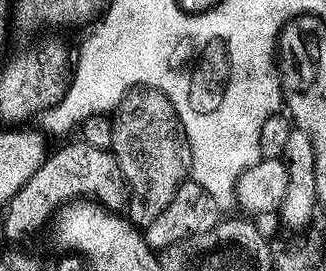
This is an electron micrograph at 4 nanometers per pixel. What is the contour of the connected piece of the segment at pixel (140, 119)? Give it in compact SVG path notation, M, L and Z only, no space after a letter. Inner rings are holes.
M138 86L132 92L128 92L118 102L111 119L113 124L111 151L117 157L129 190L127 216L137 226L150 224L167 208L167 202L171 202L171 198L175 196L175 190L179 190L179 186L190 179L193 155L189 149L187 134L183 130L175 106L157 88Z

